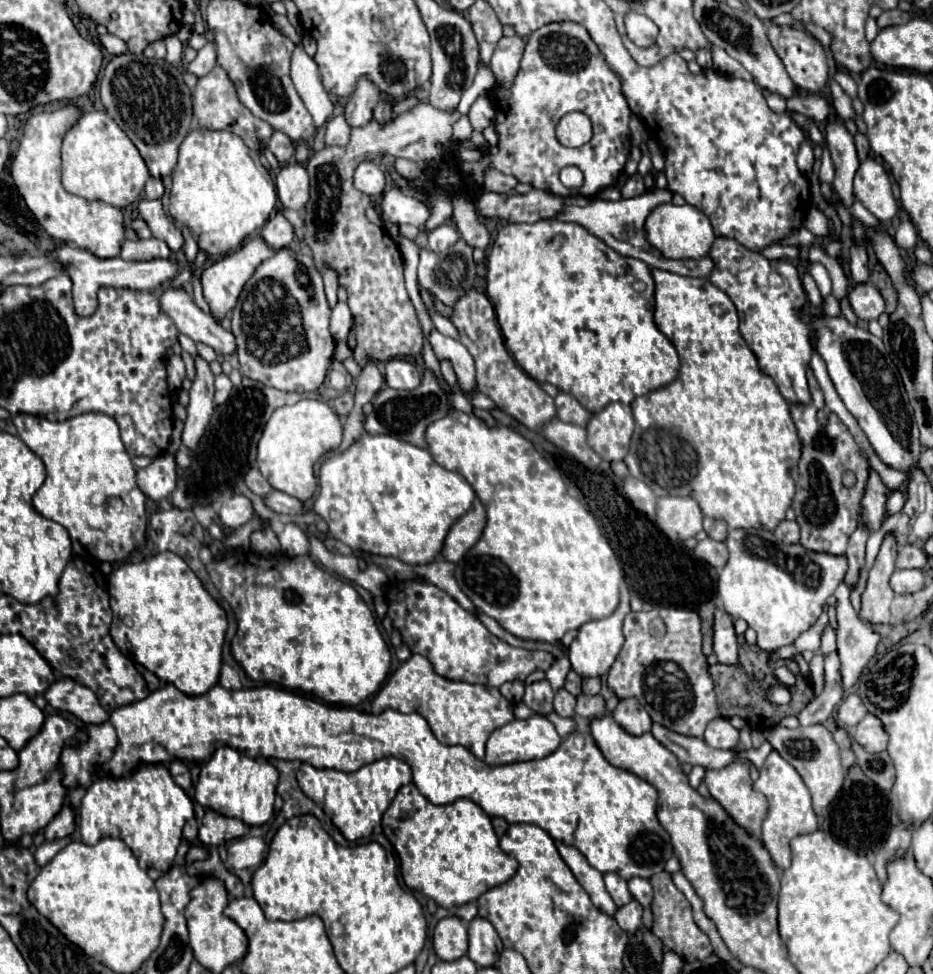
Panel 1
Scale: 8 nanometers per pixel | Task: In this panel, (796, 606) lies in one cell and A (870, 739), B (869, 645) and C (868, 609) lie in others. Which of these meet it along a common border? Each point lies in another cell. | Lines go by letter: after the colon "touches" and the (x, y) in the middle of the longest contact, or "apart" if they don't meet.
A: apart
B: touches (837, 587)
C: apart

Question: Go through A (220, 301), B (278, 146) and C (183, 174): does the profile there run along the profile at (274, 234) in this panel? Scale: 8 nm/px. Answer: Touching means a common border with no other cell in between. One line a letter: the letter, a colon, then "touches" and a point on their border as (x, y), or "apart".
A: touches (267, 242)
B: apart
C: touches (267, 220)

